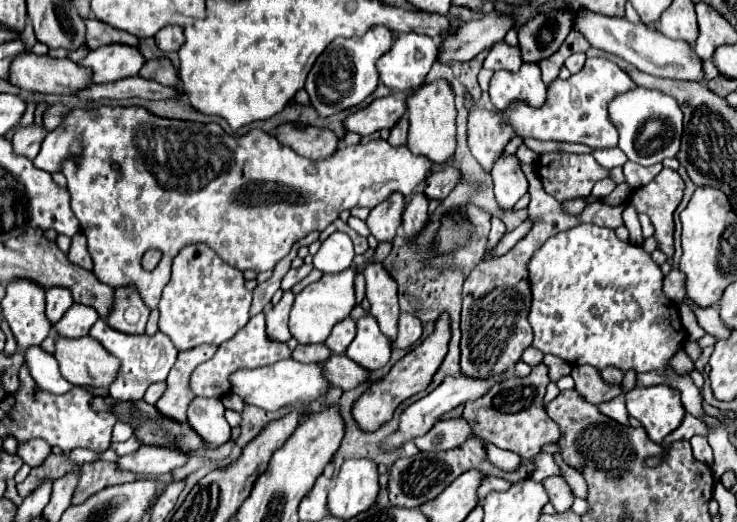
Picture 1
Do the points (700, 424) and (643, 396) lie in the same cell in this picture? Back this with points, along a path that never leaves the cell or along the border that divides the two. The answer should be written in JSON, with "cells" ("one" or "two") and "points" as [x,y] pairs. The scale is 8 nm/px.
{"cells":"two","points":[[662,444],[662,441],[665,441],[665,438],[668,438],[670,433],[682,424],[687,412]]}

